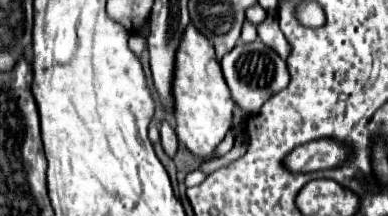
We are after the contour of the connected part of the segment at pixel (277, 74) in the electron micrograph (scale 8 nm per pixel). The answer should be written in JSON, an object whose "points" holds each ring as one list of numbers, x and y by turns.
{"points":[[255,39,253,43,239,41,233,47,233,51,223,55,221,69,223,69,223,77,229,85,235,105,245,115,255,115,261,109,261,105,273,95,273,91,283,91,289,83,289,71,287,71,285,61,275,51,271,51,265,43,261,43,259,39]]}

